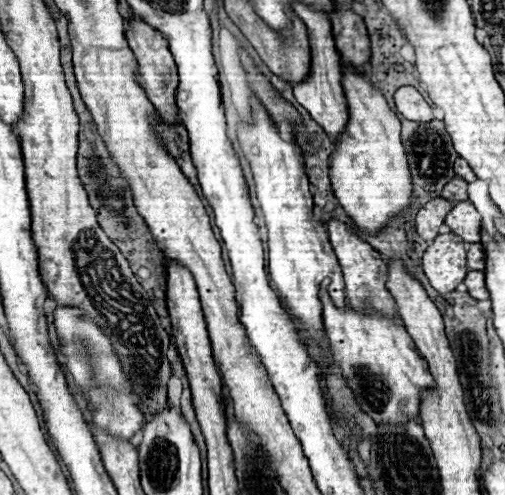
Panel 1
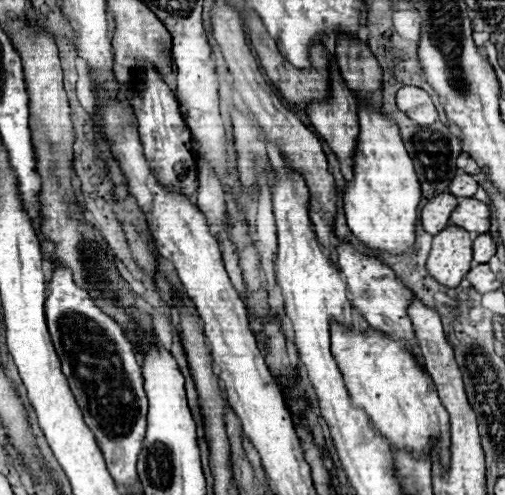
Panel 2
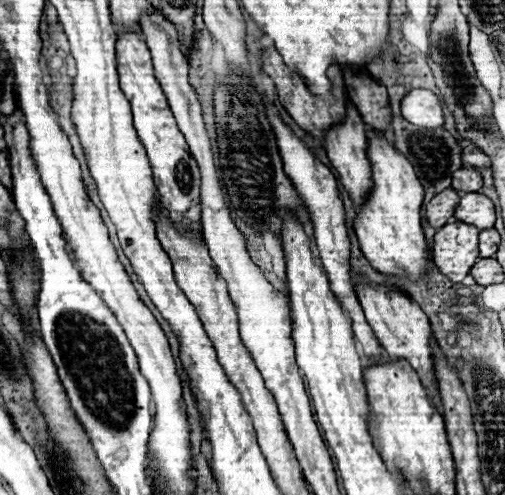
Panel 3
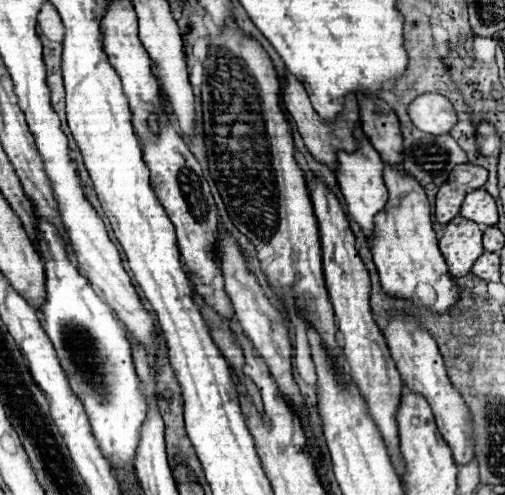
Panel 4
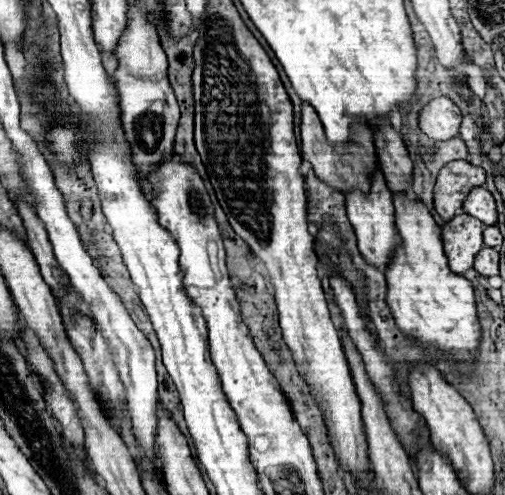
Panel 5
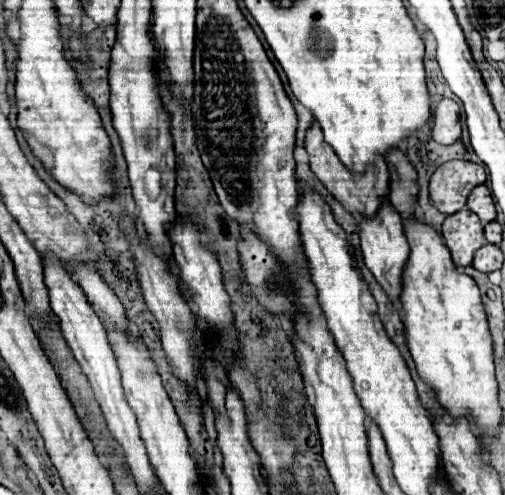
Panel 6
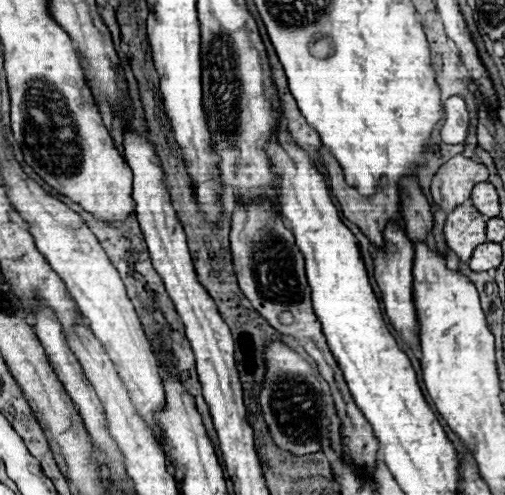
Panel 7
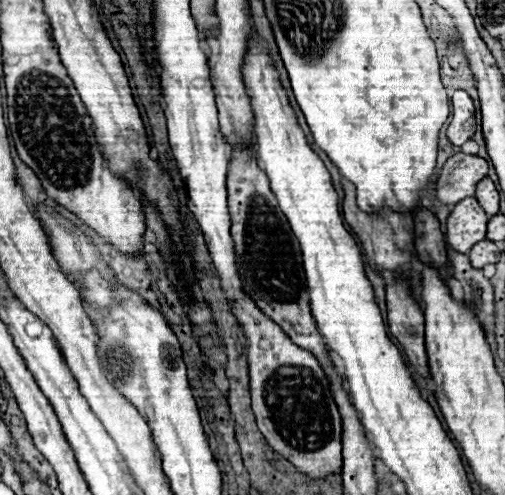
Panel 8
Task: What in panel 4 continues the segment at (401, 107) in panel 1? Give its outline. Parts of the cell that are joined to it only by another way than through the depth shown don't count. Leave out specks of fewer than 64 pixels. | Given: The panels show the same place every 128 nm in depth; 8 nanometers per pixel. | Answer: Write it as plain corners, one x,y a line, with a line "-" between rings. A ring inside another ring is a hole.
422,94
408,104
408,116
426,134
448,134
456,124
456,112
442,94

